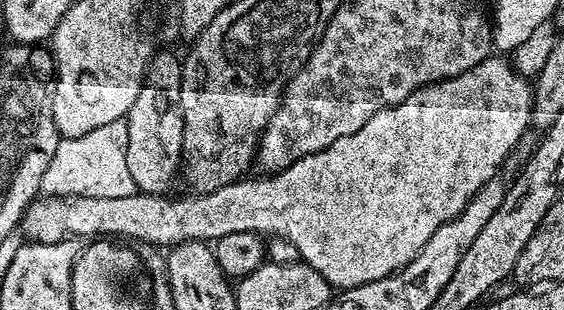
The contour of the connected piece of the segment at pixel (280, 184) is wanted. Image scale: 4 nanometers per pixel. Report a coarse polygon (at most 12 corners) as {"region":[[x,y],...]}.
{"region":[[500,55],[213,193],[49,197],[28,241],[289,240],[398,272],[525,140]]}

